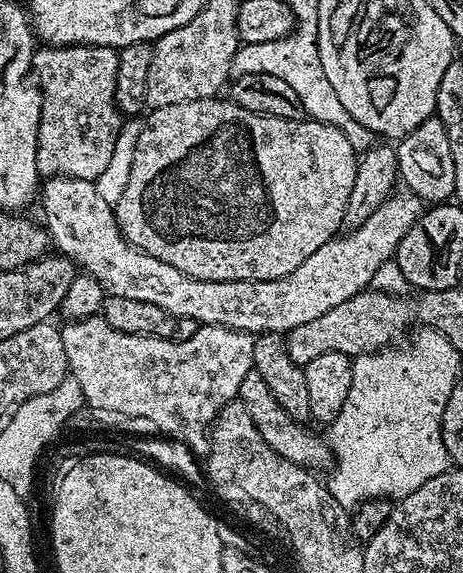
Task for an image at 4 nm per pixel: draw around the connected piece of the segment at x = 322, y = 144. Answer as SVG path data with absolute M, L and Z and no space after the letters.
M230 98L221 99L179 102L175 106L154 108L144 117L141 133L135 142L129 181L115 205L117 225L125 235L126 242L133 244L141 252L146 252L151 258L159 258L159 262L167 262L167 266L175 266L175 270L183 270L183 274L191 278L215 282L283 278L291 274L291 270L295 270L295 266L299 266L306 258L311 258L311 254L315 254L319 246L323 246L342 231L347 198L351 198L351 185L355 183L359 154L353 149L351 142L347 142L347 134L343 134L341 128L308 118L288 120L281 117L260 116L259 113L252 113L251 110L237 105Z

